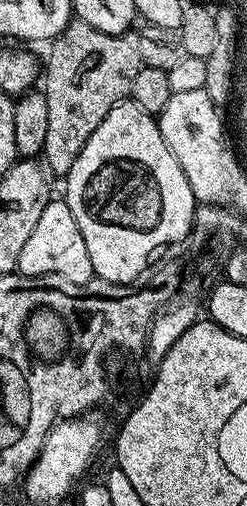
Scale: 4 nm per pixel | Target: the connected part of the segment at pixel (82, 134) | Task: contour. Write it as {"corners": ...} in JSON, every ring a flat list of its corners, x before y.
{"corners":[[74,18,48,44,49,56,43,59,43,90,47,97,47,145,43,162,54,176,69,174,75,157,79,157,83,145,99,129,107,113,132,96,135,77,139,77,143,66,140,40,137,33,99,33,99,29,91,29,82,19]]}

